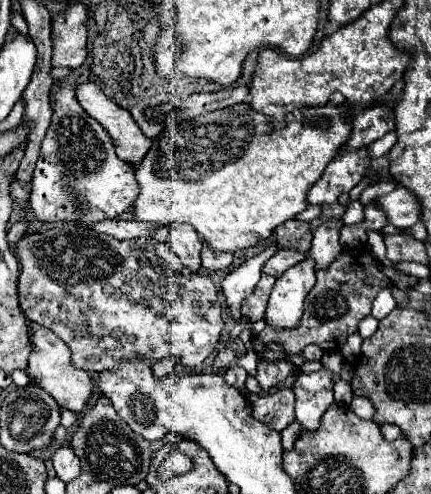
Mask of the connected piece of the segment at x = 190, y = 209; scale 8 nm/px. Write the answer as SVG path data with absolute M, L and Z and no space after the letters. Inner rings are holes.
M337 93L323 109L295 111L295 131L275 131L267 117L255 113L249 105L239 103L159 133L135 169L139 195L133 203L133 219L155 223L155 227L189 223L213 251L235 253L259 245L273 235L277 225L293 219L307 207L307 193L311 185L321 177L327 163L351 135L351 121L345 121L339 115L341 107L347 109L347 101L343 101L343 97ZM321 113L331 117L329 129L315 129L313 117Z

